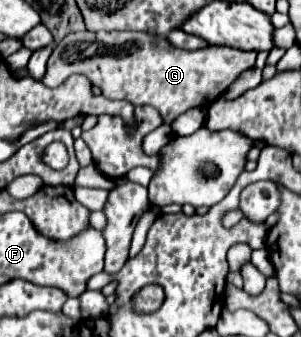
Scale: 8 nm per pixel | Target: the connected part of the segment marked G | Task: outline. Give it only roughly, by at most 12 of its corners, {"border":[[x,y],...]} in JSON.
{"border":[[72,32],[40,82],[84,74],[172,124],[214,102],[254,50],[190,52],[146,32]]}

